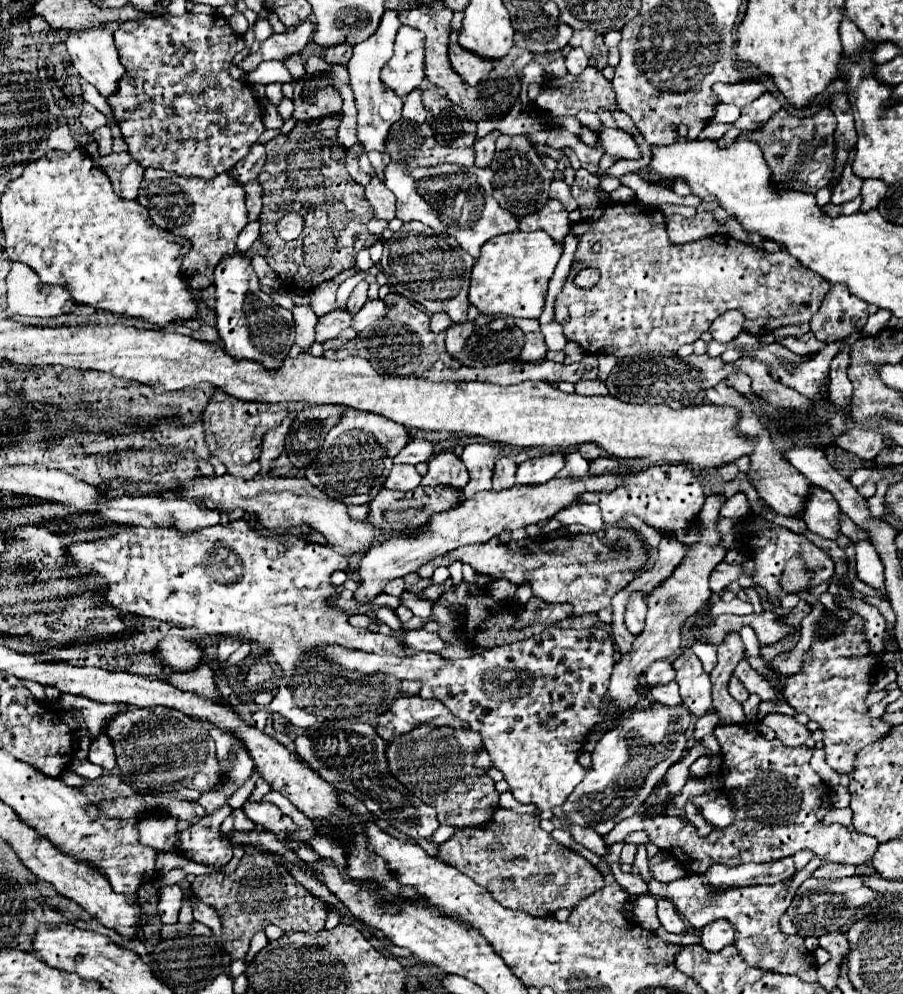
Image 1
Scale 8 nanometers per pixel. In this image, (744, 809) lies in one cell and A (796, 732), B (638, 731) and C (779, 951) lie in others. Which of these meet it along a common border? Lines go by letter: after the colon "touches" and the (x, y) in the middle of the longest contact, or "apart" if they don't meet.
A: touches (786, 745)
B: touches (620, 821)
C: touches (694, 874)

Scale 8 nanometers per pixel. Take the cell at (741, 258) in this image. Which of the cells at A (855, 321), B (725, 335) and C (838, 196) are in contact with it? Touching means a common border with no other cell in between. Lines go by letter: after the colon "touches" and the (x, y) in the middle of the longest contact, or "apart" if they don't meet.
A: touches (820, 305)
B: touches (728, 311)
C: apart

